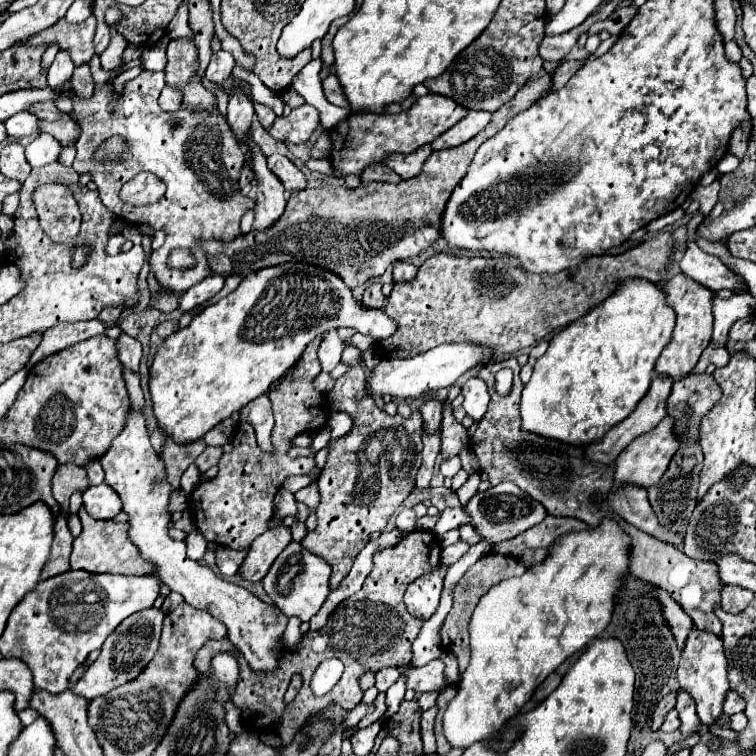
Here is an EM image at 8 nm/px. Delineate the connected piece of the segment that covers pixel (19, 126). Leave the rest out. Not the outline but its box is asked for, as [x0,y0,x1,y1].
[4,111,38,137]

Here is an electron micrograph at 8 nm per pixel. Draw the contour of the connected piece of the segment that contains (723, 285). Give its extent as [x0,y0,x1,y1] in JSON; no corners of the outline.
[682,245,746,293]

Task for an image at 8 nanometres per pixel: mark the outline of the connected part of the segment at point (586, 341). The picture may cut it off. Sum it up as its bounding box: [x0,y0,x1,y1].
[520,281,676,447]

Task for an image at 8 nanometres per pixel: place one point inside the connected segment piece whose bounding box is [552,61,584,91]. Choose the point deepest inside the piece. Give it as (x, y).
(566, 69)

